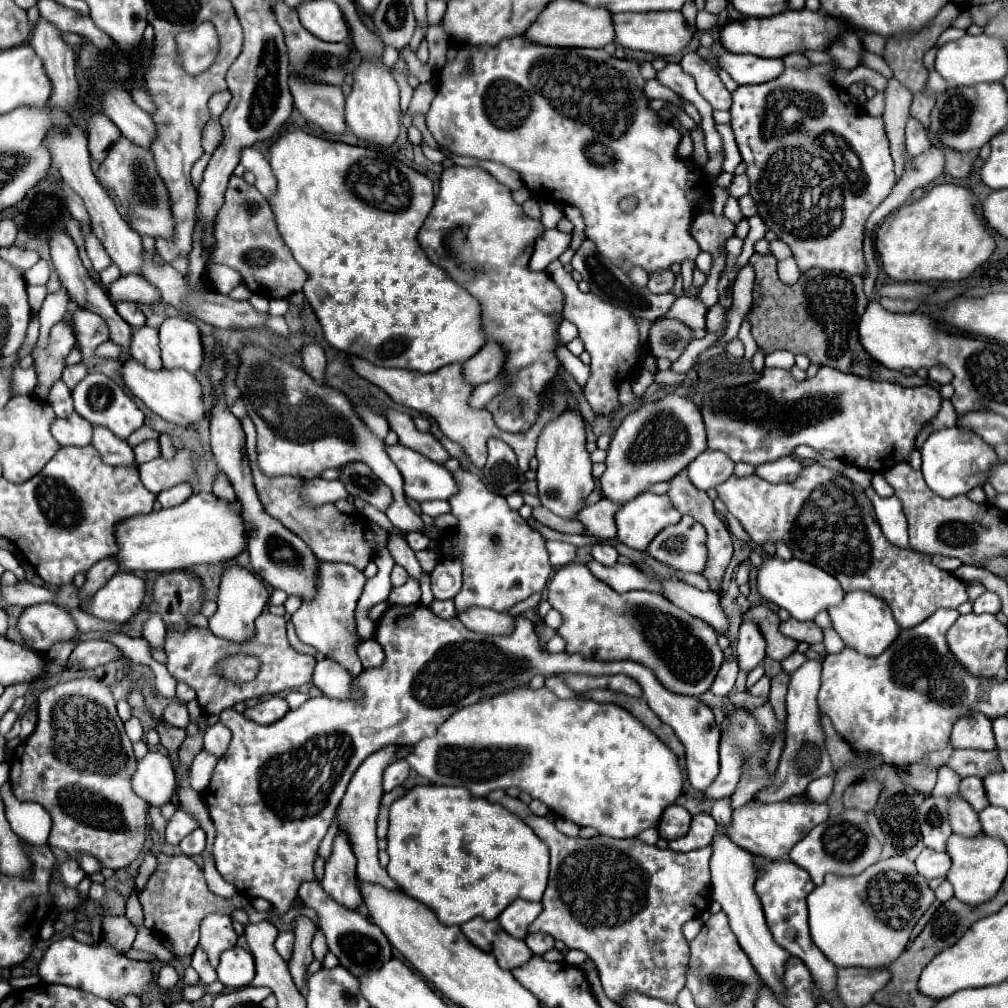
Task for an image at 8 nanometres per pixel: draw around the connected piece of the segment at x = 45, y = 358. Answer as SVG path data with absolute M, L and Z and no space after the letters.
M62 319L50 329L46 347L36 345L32 349L32 357L34 357L34 365L36 365L36 373L38 373L38 385L36 385L34 393L40 399L46 399L52 385L60 379L66 357L74 345L76 345L76 335L74 335L72 323Z

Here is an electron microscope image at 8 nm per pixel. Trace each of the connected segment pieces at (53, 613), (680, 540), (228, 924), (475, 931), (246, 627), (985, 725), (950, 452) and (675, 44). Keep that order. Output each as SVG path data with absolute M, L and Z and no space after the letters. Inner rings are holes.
M52 603L28 607L20 619L18 629L28 643L40 651L46 653L52 645L60 641L78 641L78 627L68 609Z
M684 515L680 523L662 529L648 545L648 553L678 571L702 573L708 561L704 525Z
M210 913L200 923L200 947L208 953L210 965L216 967L222 951L236 945L236 931L232 929L232 919L222 913Z
M470 919L462 927L464 937L480 947L482 951L496 957L498 965L504 971L512 971L530 961L532 951L526 947L522 939L512 939L498 921L484 921L484 919Z
M232 565L232 567L224 569L222 577L220 577L218 611L210 619L210 631L214 635L230 639L230 641L250 639L254 633L254 619L262 613L266 601L268 601L268 591L256 575L252 575L248 569L244 569L240 565Z
M970 713L960 717L952 727L950 741L956 749L996 749L992 721L982 713Z
M960 427L940 429L928 435L922 449L922 473L926 485L940 497L950 499L954 495L964 495L972 487L982 487L988 479L988 469L998 461L998 455L980 439L974 431L966 431Z
M648 11L648 13L616 13L612 15L614 41L628 49L652 51L654 55L666 57L682 51L690 41L690 31L686 29L684 17L680 11Z

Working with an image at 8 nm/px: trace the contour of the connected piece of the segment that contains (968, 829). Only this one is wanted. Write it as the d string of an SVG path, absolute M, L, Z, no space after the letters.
M956 797L952 801L950 823L952 823L952 831L958 835L964 835L964 837L978 837L984 833L980 827L978 813L972 811L972 807L968 807L968 803L960 797Z

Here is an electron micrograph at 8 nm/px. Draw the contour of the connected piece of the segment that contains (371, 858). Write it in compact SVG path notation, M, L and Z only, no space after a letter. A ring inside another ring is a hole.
M384 747L384 751L376 751L376 755L370 755L362 767L356 771L356 775L352 777L346 795L342 797L340 803L340 811L338 811L338 819L340 819L340 829L348 833L354 855L358 859L358 877L360 881L366 883L380 883L382 887L388 887L392 891L400 891L400 887L390 879L388 871L384 871L378 865L378 847L376 847L376 817L378 817L378 807L380 807L380 797L382 797L382 773L384 769L390 765L392 755L398 747Z

